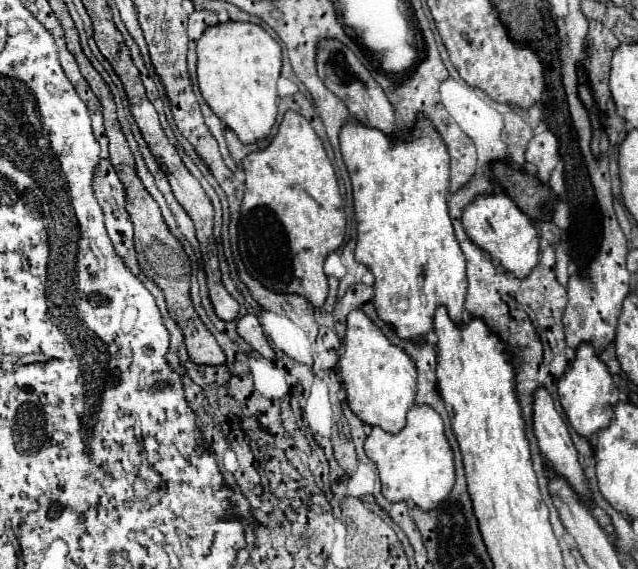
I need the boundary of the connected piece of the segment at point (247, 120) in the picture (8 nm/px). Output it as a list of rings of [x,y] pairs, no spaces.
[[[228,21],[204,31],[198,41],[198,85],[208,107],[242,143],[270,135],[276,123],[276,81],[282,69],[280,45],[260,25]]]

